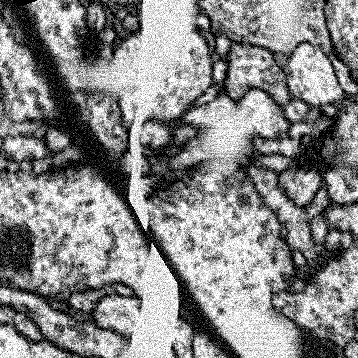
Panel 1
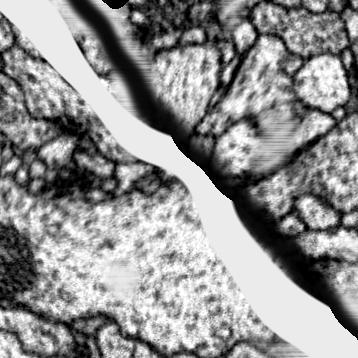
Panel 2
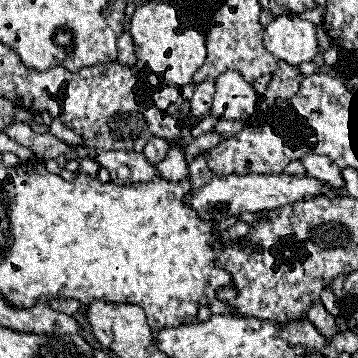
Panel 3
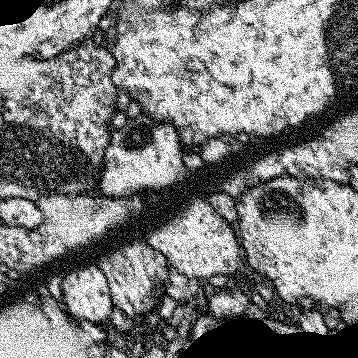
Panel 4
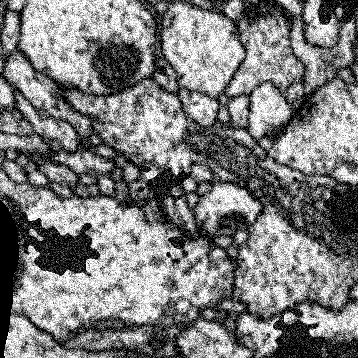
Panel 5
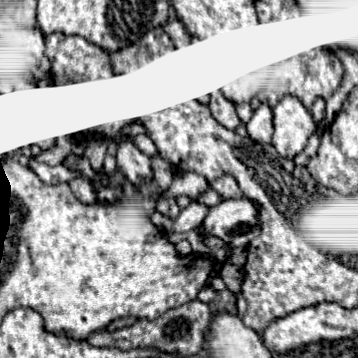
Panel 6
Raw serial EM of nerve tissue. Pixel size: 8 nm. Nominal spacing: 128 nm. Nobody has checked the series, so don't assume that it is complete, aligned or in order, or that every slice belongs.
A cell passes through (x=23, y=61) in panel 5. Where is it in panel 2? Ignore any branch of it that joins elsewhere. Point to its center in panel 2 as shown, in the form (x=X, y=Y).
(x=0, y=36)

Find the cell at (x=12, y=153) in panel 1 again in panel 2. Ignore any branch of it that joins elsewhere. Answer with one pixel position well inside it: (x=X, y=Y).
(x=60, y=151)

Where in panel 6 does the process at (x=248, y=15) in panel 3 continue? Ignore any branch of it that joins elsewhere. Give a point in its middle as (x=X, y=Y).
(x=300, y=66)

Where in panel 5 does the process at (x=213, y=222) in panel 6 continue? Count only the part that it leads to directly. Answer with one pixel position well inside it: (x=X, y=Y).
(x=223, y=211)

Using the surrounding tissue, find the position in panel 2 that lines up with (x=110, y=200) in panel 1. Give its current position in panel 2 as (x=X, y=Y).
(x=112, y=208)

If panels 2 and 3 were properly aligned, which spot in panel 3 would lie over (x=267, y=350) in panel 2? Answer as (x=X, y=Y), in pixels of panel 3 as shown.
(x=245, y=314)

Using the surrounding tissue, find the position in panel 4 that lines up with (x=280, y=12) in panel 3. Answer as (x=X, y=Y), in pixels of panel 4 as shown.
(x=103, y=317)

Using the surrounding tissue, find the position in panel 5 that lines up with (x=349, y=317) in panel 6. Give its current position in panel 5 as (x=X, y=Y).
(x=332, y=305)

